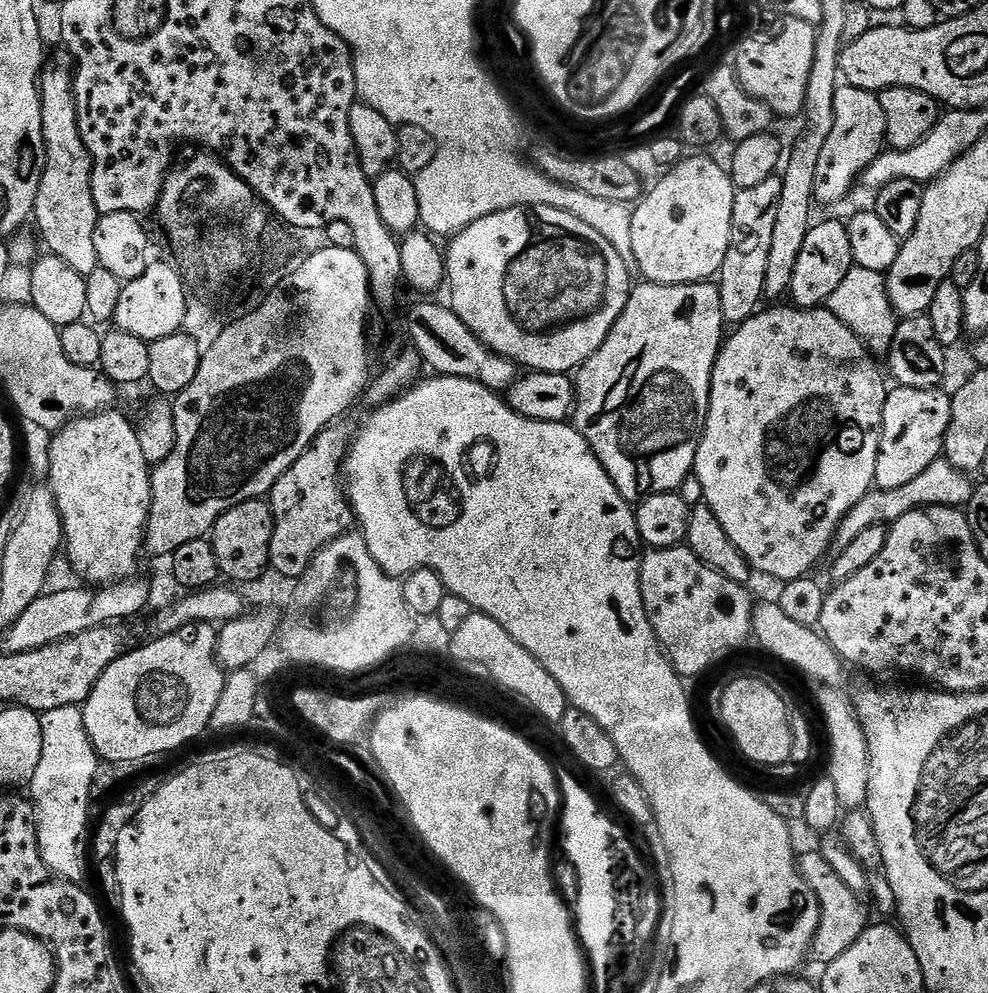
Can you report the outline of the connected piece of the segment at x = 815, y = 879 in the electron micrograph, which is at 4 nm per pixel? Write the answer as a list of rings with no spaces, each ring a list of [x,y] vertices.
[[[818,850],[801,851],[798,856],[798,867],[800,876],[808,883],[810,890],[816,895],[816,901],[820,903],[820,921],[816,937],[812,940],[810,956],[813,961],[816,959],[820,966],[827,966],[834,962],[834,958],[838,958],[838,954],[846,954],[846,950],[850,950],[850,946],[858,942],[864,929],[869,927],[870,919],[868,920],[868,912],[864,909],[865,901],[856,896],[854,890],[850,890],[850,886],[846,886],[846,882],[838,878],[838,874],[834,874],[830,866],[826,866]]]

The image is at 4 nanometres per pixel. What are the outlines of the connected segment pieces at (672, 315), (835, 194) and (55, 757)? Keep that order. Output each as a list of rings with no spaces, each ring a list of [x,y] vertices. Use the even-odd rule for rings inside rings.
[[[640,282],[633,287],[628,296],[626,310],[614,322],[606,342],[591,356],[587,362],[575,373],[574,387],[576,403],[574,405],[574,427],[586,438],[590,450],[598,458],[598,462],[606,470],[606,474],[614,482],[614,486],[629,502],[639,502],[645,496],[674,492],[679,490],[686,477],[693,475],[698,454],[698,442],[704,433],[706,418],[708,417],[708,403],[712,389],[712,371],[716,365],[716,356],[720,353],[720,346],[725,339],[726,321],[722,314],[720,290],[715,283],[701,282],[698,284],[649,284]]]
[[[849,84],[837,87],[834,94],[834,128],[826,146],[822,146],[822,158],[818,158],[815,199],[824,204],[836,204],[863,177],[874,158],[885,151],[886,114],[882,114],[882,102],[875,92],[867,92]]]
[[[59,707],[43,713],[40,720],[42,758],[30,783],[30,799],[36,808],[38,846],[50,870],[83,885],[90,861],[88,803],[93,803],[92,783],[102,761],[96,755],[96,747],[90,742],[90,734],[86,734],[84,713],[79,707]]]

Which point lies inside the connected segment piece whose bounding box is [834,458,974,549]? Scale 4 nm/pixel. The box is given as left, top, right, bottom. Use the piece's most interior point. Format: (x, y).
(941, 485)

